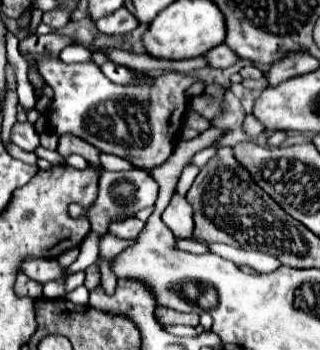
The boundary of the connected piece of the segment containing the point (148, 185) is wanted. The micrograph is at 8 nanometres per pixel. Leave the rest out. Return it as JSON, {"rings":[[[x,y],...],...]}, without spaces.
{"rings":[[[132,169],[132,171],[120,171],[120,173],[112,173],[112,171],[102,171],[100,175],[100,183],[98,183],[100,191],[96,201],[90,207],[80,207],[80,205],[70,205],[70,217],[78,219],[78,217],[86,217],[92,225],[92,231],[98,235],[104,235],[108,231],[108,225],[116,219],[124,219],[130,215],[136,215],[138,211],[154,205],[156,197],[158,197],[158,183],[144,173],[142,169]]]}

